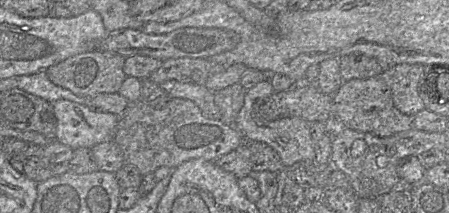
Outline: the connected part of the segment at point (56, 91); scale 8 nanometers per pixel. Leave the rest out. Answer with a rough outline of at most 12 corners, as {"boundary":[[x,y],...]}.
{"boundary":[[45,71],[16,77],[17,87],[50,103],[86,98],[50,81]]}

